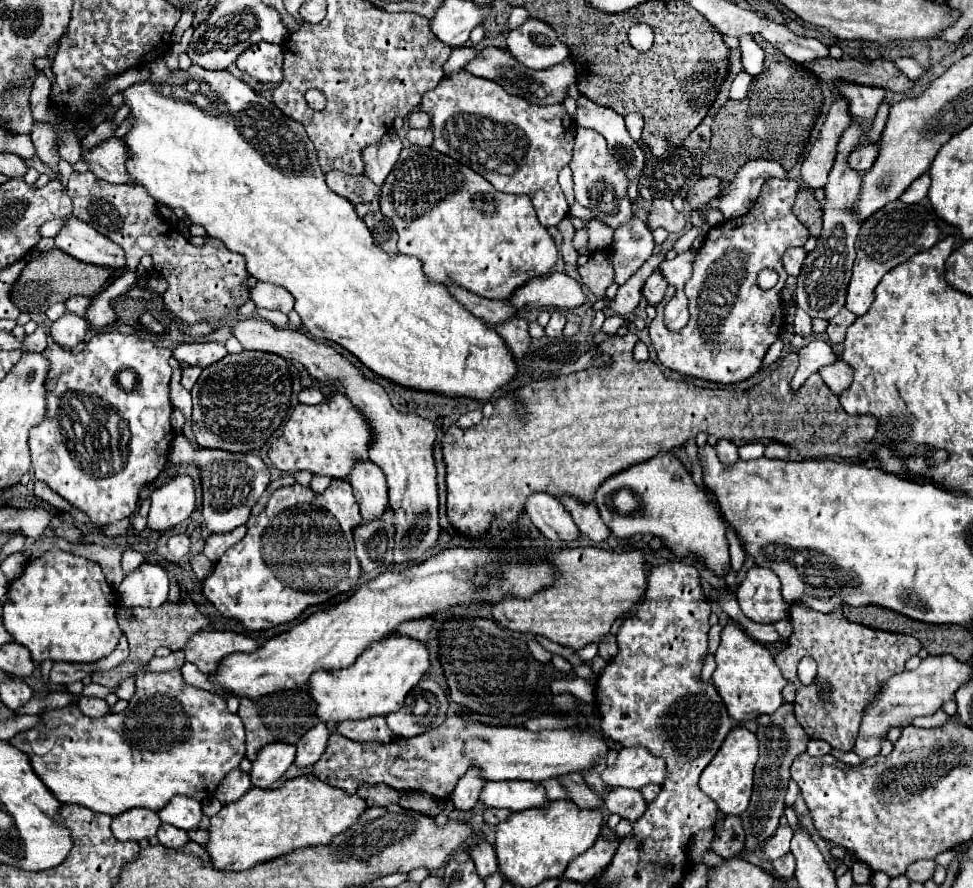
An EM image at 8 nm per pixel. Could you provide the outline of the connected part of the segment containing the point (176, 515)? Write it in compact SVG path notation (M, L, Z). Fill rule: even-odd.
M178 475L166 485L158 487L152 495L152 505L148 511L146 527L154 533L166 533L178 523L186 521L194 511L196 495L194 485L188 475Z

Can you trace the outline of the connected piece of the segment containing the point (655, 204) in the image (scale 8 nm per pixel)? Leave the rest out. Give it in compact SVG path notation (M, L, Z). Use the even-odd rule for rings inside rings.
M654 199L648 213L648 229L654 231L658 227L664 227L666 231L682 231L686 227L686 219L682 213L678 213L672 207L670 199Z

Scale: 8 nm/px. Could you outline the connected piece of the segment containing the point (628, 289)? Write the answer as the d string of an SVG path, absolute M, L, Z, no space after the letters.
M654 253L652 257L648 257L642 267L624 283L618 287L618 293L616 293L616 299L610 303L610 309L622 317L628 317L638 301L640 301L640 289L644 285L644 281L648 279L648 275L664 261L664 253Z

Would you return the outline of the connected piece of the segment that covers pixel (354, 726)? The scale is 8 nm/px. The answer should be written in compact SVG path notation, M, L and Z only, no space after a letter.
M368 717L358 723L338 723L338 733L364 743L390 743L394 739L394 733L388 729L384 717Z

